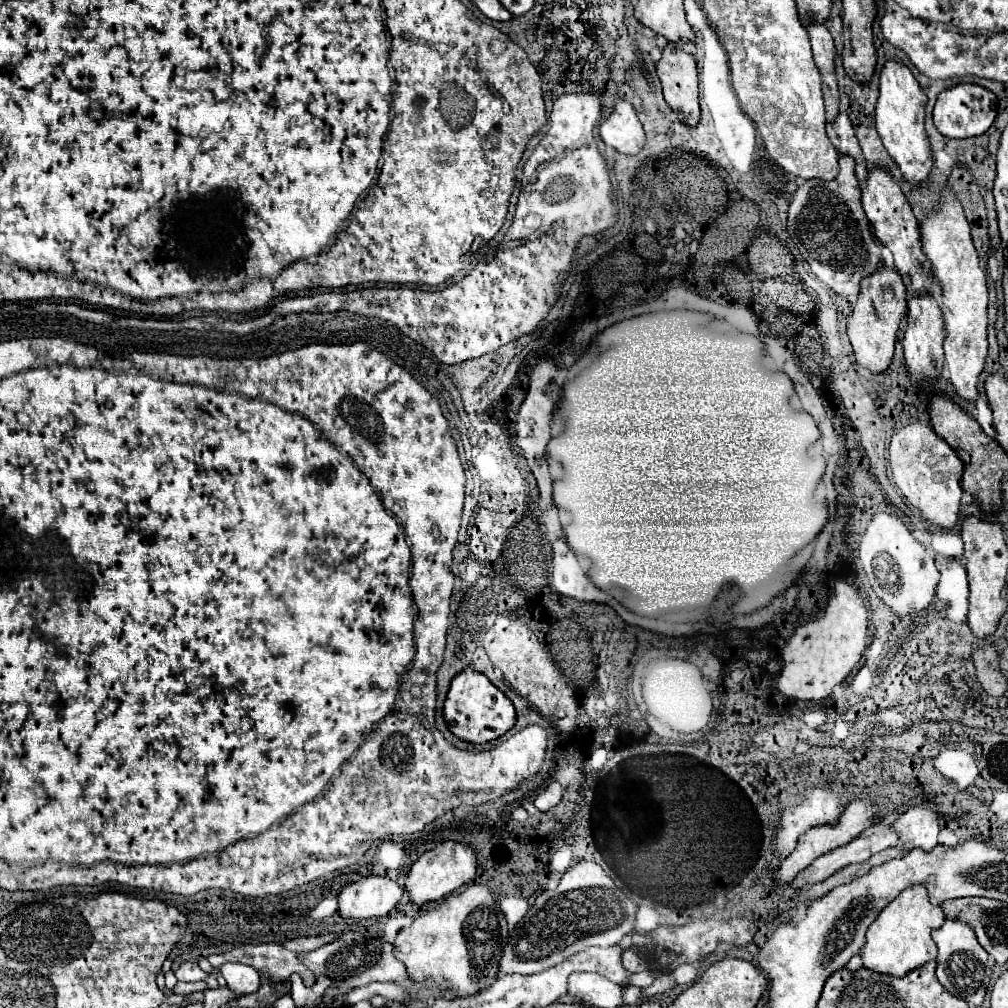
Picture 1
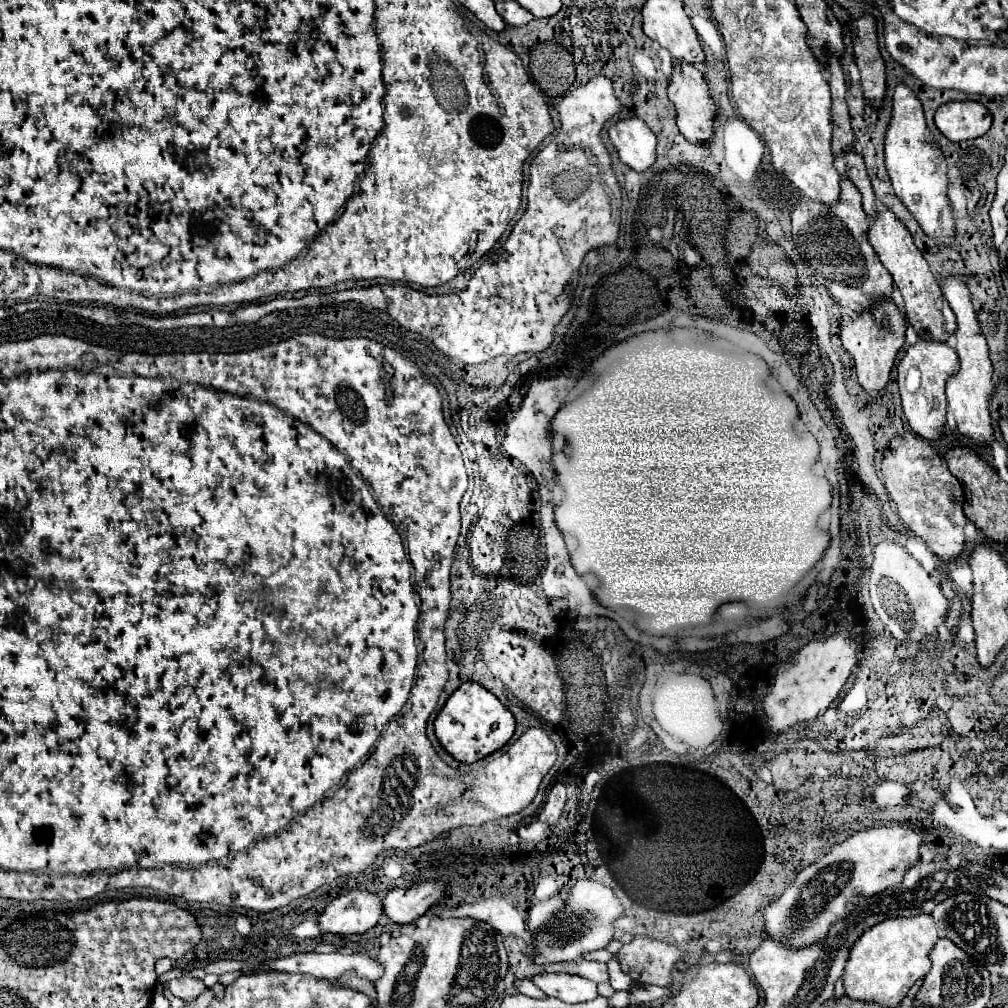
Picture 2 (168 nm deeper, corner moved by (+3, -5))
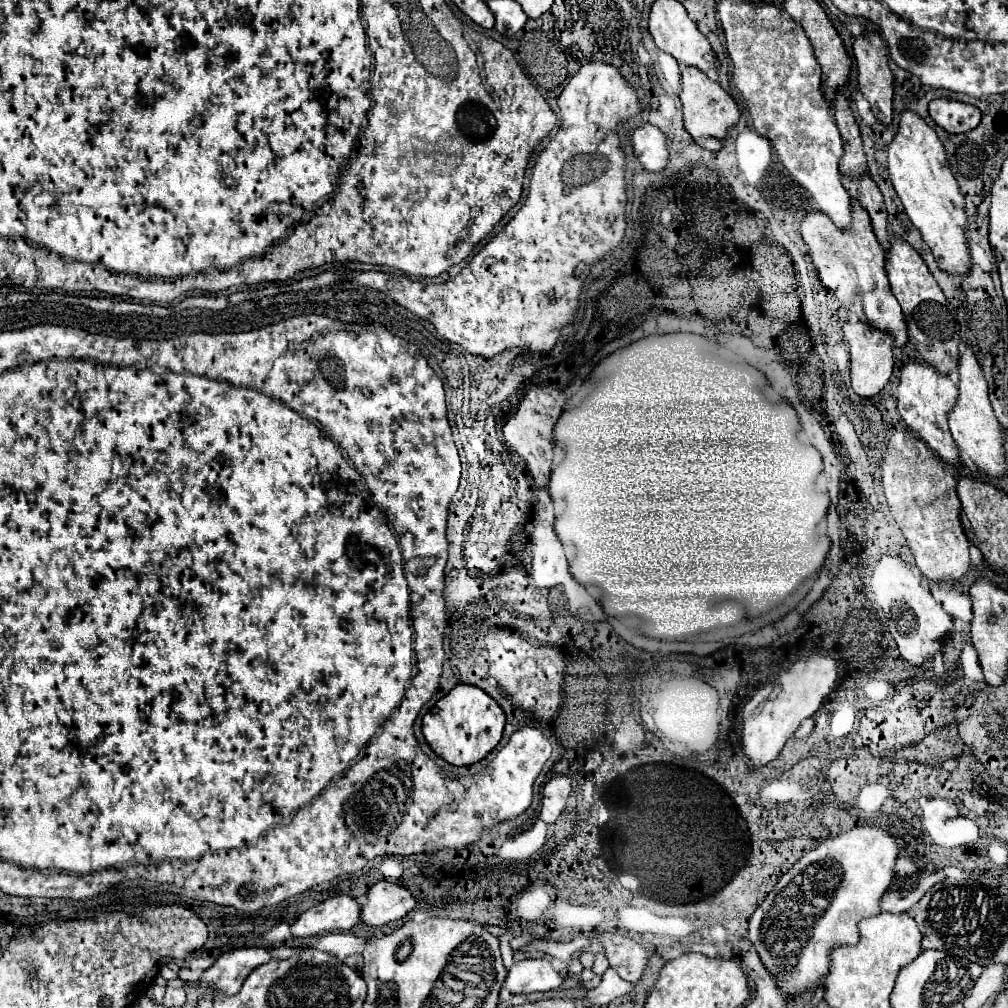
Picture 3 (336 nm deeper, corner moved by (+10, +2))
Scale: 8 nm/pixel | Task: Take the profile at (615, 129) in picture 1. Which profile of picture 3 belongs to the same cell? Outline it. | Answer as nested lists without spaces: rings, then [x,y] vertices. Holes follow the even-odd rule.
[[[644,123],[632,131],[632,149],[638,157],[640,165],[648,171],[660,171],[666,167],[668,151],[666,151],[666,135],[650,125]]]

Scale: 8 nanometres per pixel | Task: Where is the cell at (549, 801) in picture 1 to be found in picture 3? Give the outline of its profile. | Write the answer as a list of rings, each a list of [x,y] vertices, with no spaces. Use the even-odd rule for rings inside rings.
[[[558,775],[552,777],[546,785],[544,785],[544,797],[542,797],[542,811],[540,811],[540,819],[544,823],[554,823],[558,819],[558,815],[562,813],[566,799],[570,795],[572,787],[568,777]]]

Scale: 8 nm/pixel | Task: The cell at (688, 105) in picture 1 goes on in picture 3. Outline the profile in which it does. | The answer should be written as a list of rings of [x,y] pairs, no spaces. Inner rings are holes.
[[[686,67],[680,77],[680,101],[682,101],[682,113],[684,113],[684,129],[692,135],[692,139],[702,149],[718,151],[722,145],[722,139],[726,137],[726,129],[738,123],[738,117],[740,117],[740,111],[734,99],[704,71],[696,67]]]

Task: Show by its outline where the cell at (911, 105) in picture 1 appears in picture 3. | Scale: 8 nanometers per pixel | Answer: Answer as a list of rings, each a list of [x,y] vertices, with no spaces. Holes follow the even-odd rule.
[[[902,111],[898,131],[888,145],[888,181],[896,189],[906,215],[932,249],[940,269],[958,275],[968,273],[970,255],[964,235],[964,197],[946,165],[946,153],[938,135],[920,115],[912,111]]]

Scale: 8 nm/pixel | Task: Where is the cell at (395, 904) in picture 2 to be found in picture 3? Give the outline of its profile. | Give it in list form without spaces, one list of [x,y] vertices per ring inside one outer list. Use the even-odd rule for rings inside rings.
[[[378,881],[368,891],[368,903],[362,907],[362,919],[366,925],[380,927],[392,921],[400,921],[416,905],[414,895],[394,883]]]

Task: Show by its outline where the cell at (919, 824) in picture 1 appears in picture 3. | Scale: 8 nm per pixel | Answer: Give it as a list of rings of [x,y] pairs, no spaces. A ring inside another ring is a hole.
[[[858,825],[846,833],[836,835],[834,839],[820,841],[816,849],[802,855],[800,861],[796,861],[792,869],[780,877],[766,899],[758,905],[758,909],[750,917],[748,939],[758,951],[764,965],[768,965],[768,969],[772,969],[772,975],[778,977],[780,987],[788,995],[810,989],[828,971],[830,949],[838,945],[854,945],[858,941],[858,921],[880,913],[880,897],[896,875],[894,867],[898,851],[898,839],[890,831],[882,827]]]

